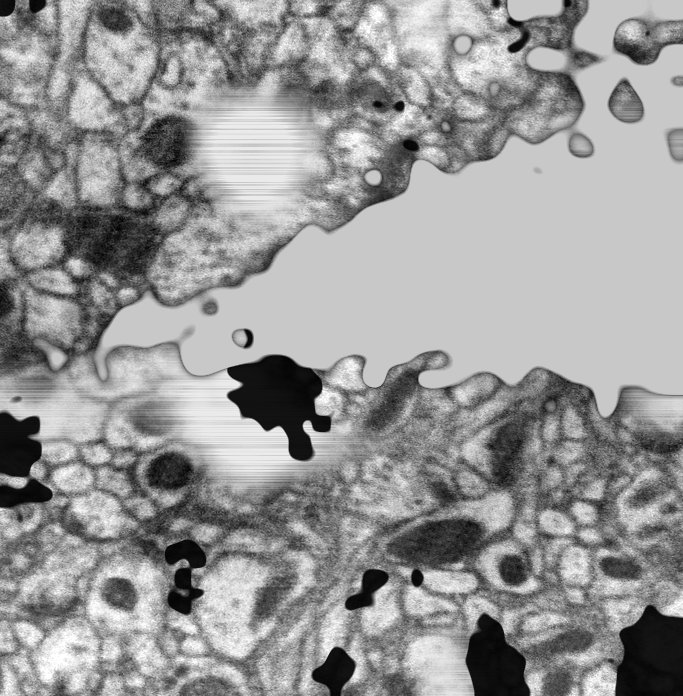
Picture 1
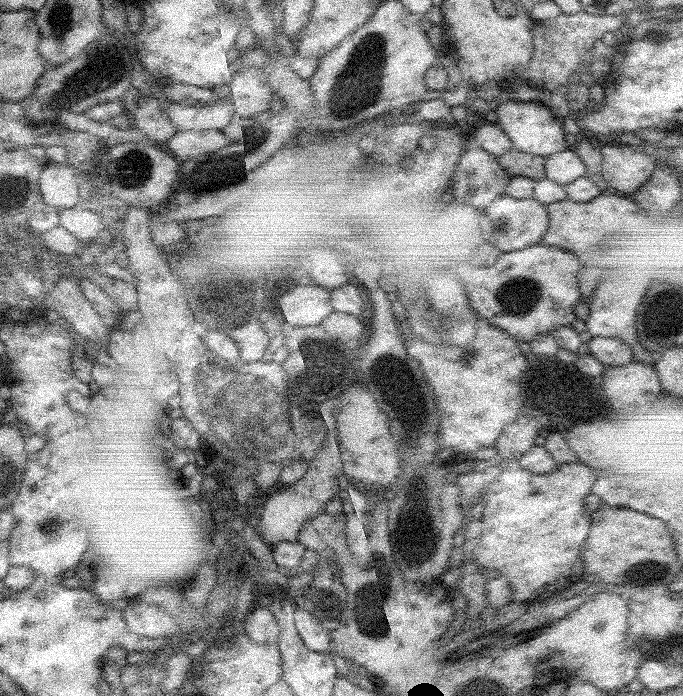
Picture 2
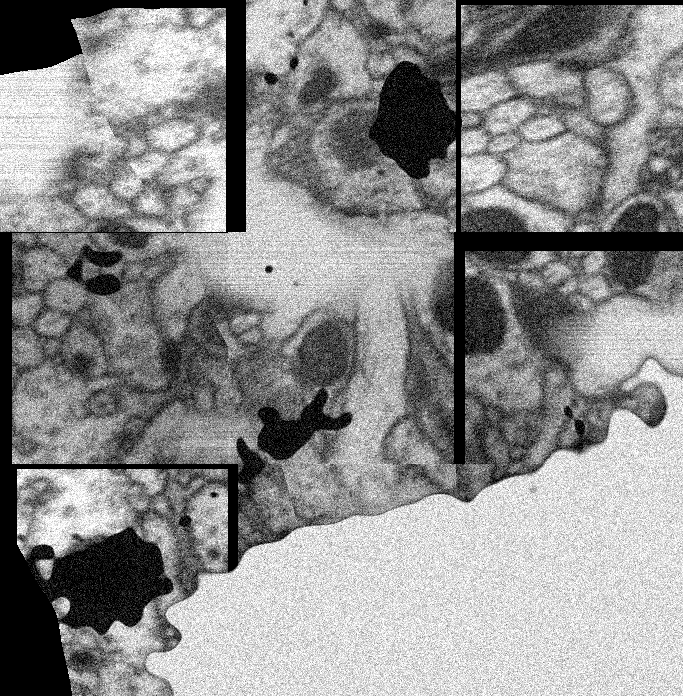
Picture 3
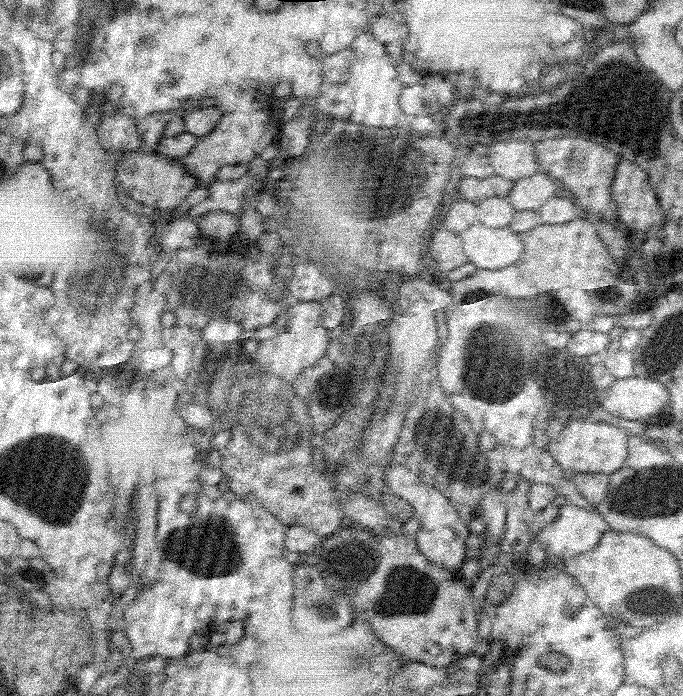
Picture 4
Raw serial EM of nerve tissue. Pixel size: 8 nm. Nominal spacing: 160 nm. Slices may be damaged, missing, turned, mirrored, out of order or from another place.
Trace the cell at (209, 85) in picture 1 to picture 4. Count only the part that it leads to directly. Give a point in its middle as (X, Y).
(575, 531)

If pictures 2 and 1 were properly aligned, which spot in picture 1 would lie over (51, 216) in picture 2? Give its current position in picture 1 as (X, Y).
(598, 541)

